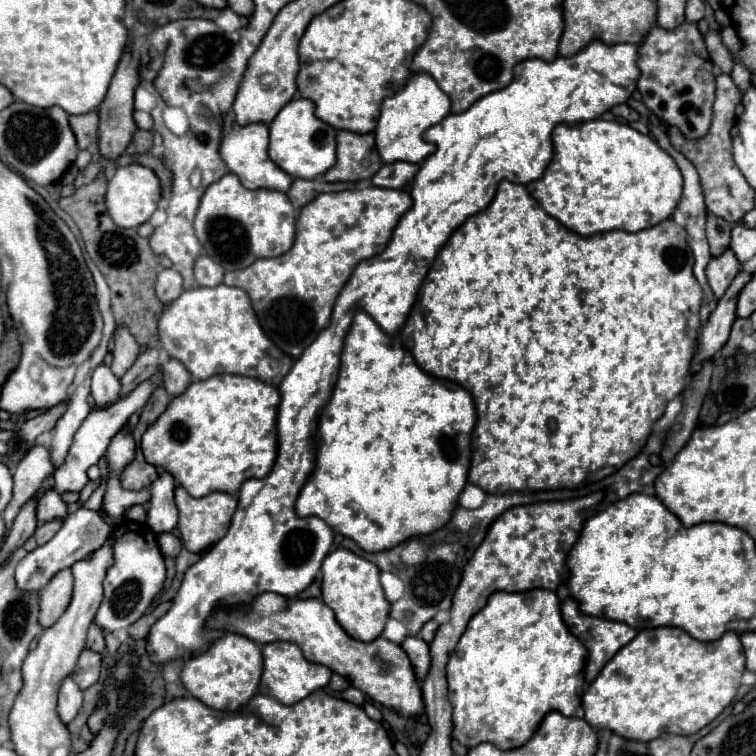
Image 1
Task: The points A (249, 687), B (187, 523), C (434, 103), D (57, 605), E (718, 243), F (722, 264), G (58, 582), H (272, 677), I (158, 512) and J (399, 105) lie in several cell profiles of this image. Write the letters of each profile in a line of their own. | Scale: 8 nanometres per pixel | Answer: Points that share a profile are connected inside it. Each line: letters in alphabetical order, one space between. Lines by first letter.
A
B
C J
D G
E
F
H
I

